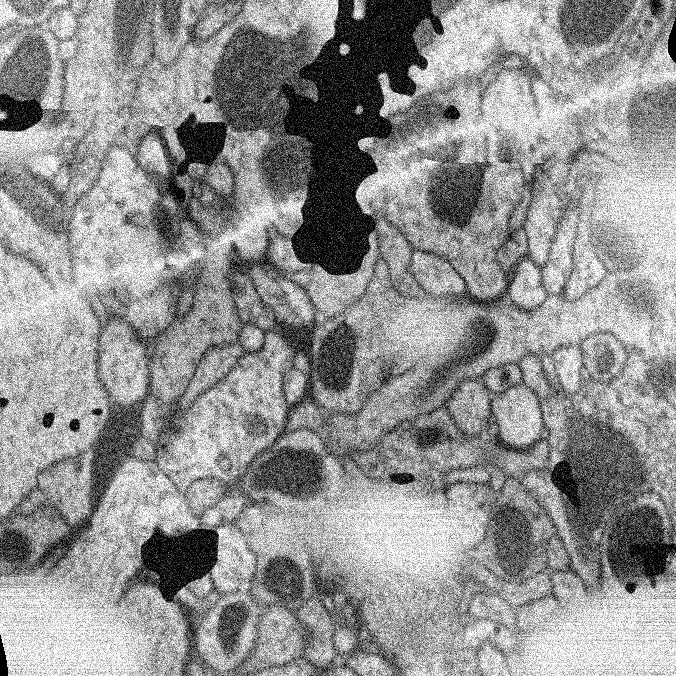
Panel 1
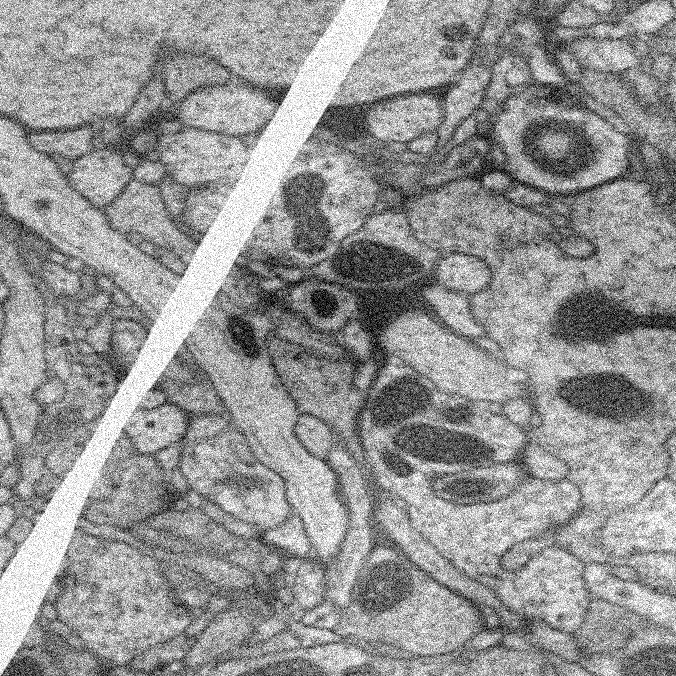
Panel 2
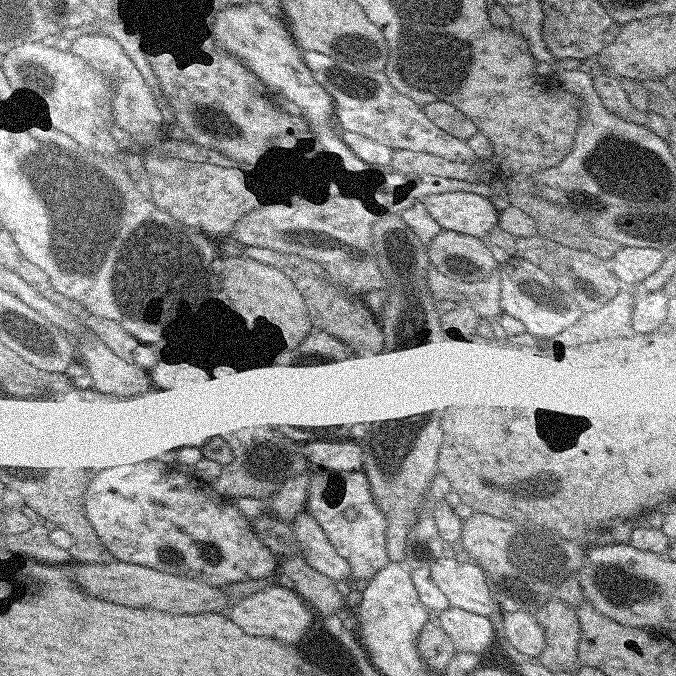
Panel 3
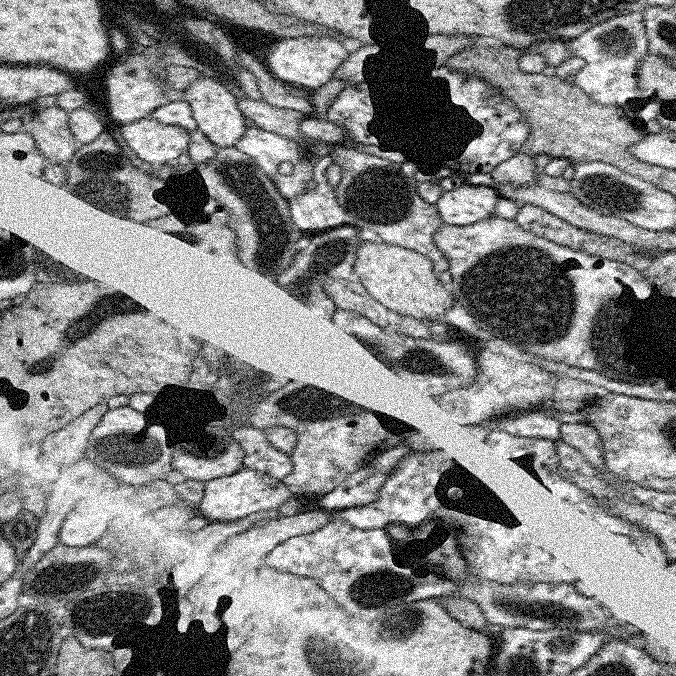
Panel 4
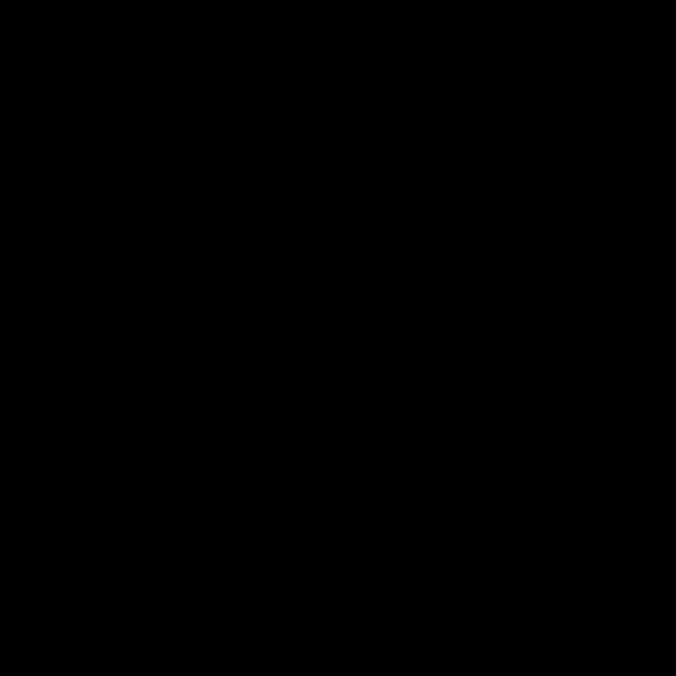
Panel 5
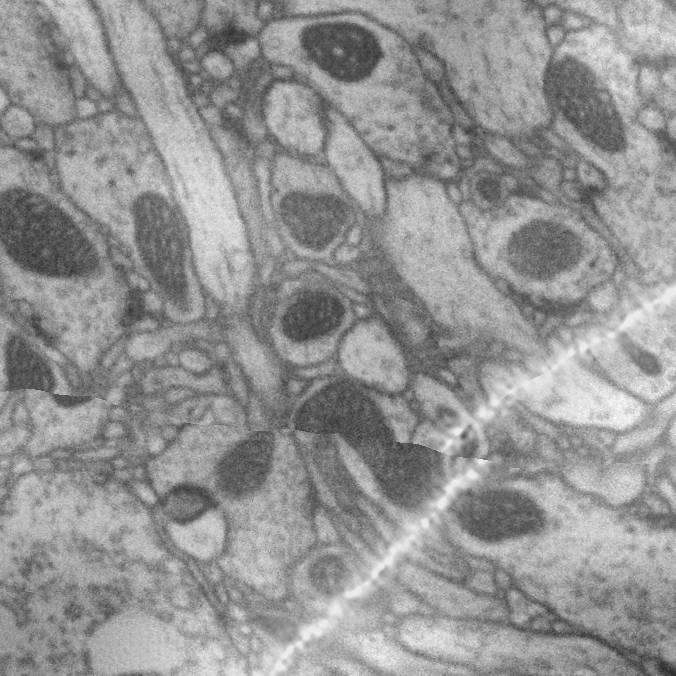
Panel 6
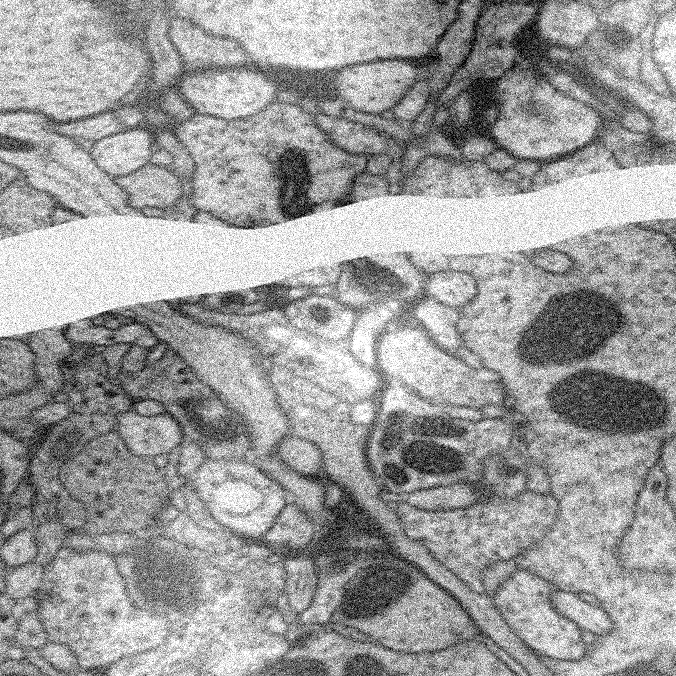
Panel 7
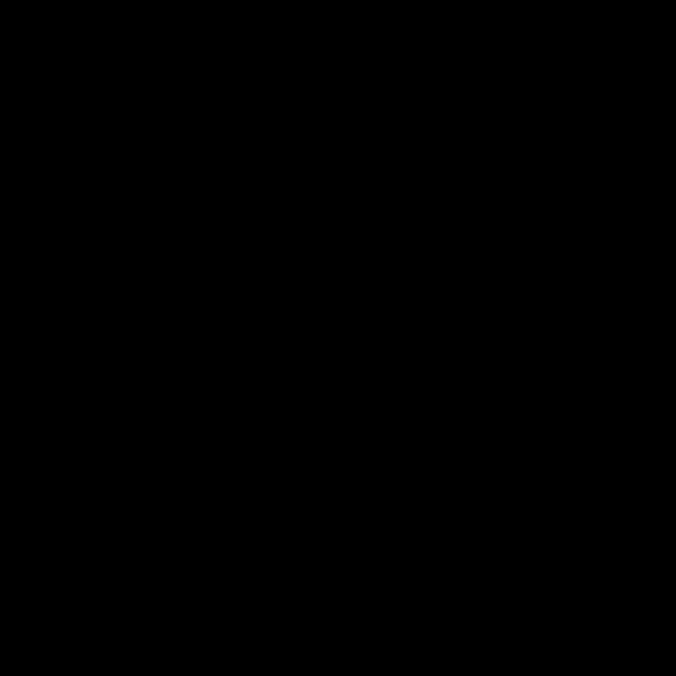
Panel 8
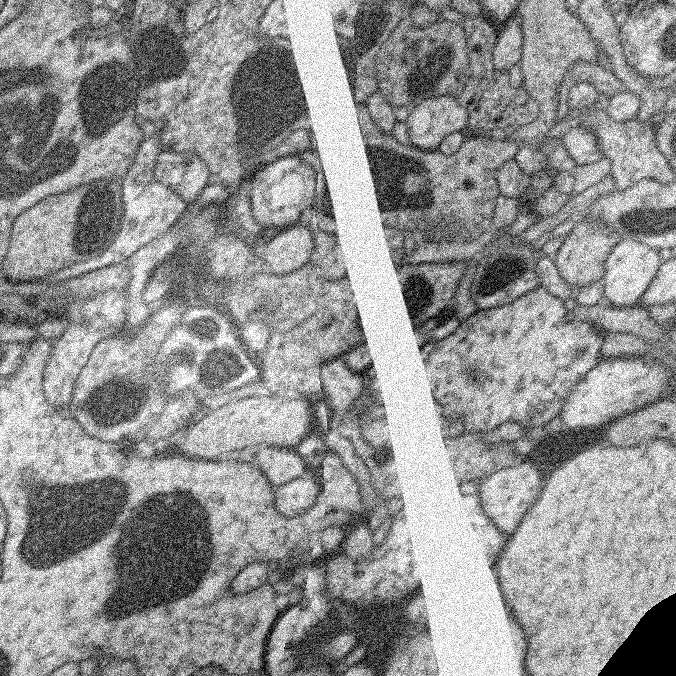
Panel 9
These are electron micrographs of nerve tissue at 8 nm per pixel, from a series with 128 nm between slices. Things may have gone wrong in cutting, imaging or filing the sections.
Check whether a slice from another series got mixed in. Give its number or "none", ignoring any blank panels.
6

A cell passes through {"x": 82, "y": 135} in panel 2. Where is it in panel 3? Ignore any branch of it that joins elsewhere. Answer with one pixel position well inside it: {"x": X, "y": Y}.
{"x": 467, "y": 630}

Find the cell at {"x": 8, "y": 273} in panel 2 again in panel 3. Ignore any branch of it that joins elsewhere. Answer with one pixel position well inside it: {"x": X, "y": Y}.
{"x": 559, "y": 622}

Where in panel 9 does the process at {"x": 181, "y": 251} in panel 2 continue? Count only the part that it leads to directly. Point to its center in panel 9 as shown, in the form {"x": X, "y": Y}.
{"x": 579, "y": 260}

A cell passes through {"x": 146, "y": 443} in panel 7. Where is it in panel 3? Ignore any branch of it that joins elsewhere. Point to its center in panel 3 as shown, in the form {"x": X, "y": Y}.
{"x": 539, "y": 321}

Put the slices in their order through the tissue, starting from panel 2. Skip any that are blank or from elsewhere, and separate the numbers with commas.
2, 7, 9, 1, 3, 4

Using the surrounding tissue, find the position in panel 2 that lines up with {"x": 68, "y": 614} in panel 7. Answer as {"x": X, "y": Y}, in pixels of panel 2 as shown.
{"x": 82, "y": 594}

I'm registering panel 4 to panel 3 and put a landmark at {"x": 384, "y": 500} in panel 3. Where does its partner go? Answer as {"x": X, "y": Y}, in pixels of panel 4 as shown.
{"x": 256, "y": 189}

